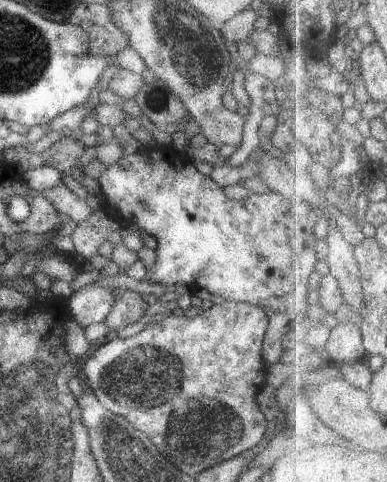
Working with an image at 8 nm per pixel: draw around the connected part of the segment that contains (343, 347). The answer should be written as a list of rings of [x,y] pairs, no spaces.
[[[340,324],[338,328],[334,328],[327,350],[334,356],[332,363],[336,365],[342,362],[346,364],[348,360],[354,363],[356,360],[362,360],[362,356],[366,356],[362,330],[356,324]]]

